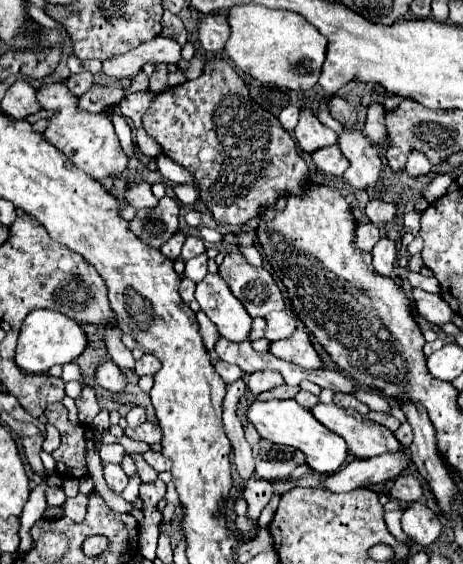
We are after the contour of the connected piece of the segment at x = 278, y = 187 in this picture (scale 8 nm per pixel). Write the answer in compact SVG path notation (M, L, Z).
M207 60L199 78L157 94L143 114L143 128L161 146L165 156L191 172L199 186L199 200L203 206L215 220L229 226L243 226L259 214L261 206L271 206L281 194L301 194L309 178L307 164L299 156L295 140L281 128L279 120L251 102L245 82L233 66L223 60Z

